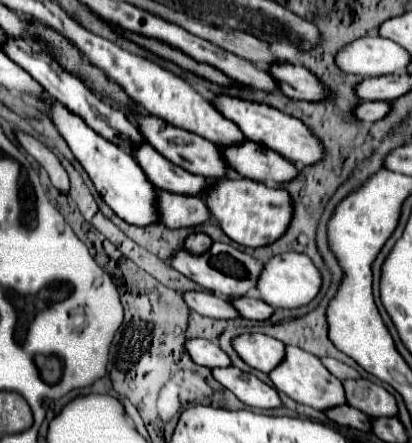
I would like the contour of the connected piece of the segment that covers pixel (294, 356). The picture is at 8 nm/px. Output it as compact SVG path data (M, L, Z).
M286 347L286 357L284 361L270 373L270 379L274 383L274 387L282 393L286 393L288 397L292 397L294 401L308 405L312 409L318 411L326 411L334 405L342 405L346 403L346 393L342 387L342 381L336 379L334 375L330 375L330 371L322 365L322 361L298 347Z

